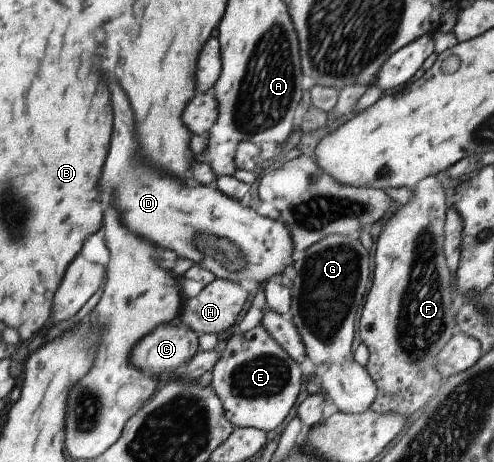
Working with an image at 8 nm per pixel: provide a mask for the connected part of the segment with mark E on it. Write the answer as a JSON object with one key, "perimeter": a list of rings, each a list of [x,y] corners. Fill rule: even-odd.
{"perimeter":[[[264,324],[244,333],[232,334],[212,375],[213,388],[222,398],[227,418],[235,427],[258,428],[266,433],[284,423],[304,385],[300,362],[278,343]]]}

